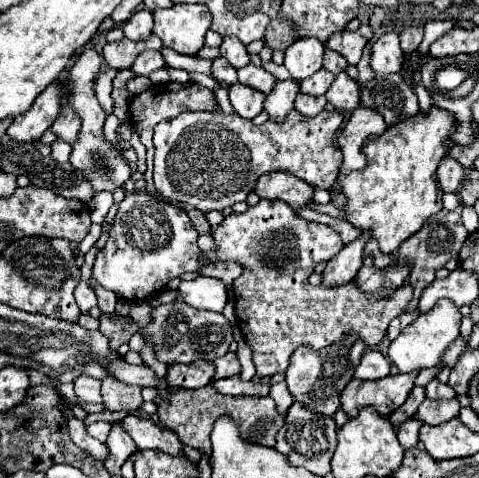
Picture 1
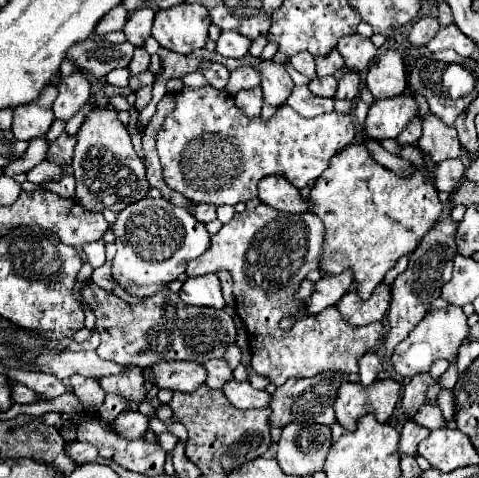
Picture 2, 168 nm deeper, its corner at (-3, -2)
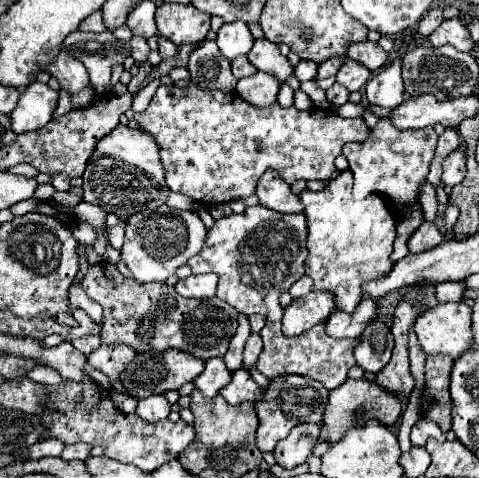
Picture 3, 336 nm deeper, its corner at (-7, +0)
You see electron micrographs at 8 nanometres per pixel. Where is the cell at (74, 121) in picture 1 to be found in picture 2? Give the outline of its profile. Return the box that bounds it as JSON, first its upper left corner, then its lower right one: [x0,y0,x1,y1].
[54,70,90,120]

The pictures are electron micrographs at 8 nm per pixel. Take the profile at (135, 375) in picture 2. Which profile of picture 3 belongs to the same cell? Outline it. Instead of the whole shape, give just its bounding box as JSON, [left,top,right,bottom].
[88,344,136,380]

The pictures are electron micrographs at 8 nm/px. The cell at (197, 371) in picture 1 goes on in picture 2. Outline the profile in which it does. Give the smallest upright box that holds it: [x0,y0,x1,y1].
[142,362,206,392]

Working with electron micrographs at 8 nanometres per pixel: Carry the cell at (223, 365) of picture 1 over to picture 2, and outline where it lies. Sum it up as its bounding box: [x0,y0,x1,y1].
[204,360,232,390]

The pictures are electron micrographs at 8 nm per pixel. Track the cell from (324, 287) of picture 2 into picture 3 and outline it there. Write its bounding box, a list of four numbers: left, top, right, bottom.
[282,292,334,336]

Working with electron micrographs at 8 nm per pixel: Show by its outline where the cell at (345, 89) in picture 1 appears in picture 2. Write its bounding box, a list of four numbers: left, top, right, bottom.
[336,72,362,100]

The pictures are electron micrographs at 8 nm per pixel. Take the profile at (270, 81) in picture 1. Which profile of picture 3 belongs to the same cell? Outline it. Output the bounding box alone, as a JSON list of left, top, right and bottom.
[232,56,258,78]

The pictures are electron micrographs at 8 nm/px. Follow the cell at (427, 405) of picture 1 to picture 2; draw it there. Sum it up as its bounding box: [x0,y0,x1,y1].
[398,420,430,456]

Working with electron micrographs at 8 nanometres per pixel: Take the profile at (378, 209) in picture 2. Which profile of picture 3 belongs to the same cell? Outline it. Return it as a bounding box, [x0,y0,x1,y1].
[300,170,400,312]

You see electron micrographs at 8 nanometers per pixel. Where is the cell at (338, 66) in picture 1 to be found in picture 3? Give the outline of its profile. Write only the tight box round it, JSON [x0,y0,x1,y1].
[318,56,344,78]

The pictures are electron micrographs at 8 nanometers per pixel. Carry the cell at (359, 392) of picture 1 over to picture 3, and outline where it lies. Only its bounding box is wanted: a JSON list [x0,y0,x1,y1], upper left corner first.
[322,378,402,444]

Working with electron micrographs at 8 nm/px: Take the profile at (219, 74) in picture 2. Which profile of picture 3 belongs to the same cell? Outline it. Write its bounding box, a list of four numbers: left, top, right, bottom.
[188,40,236,92]

